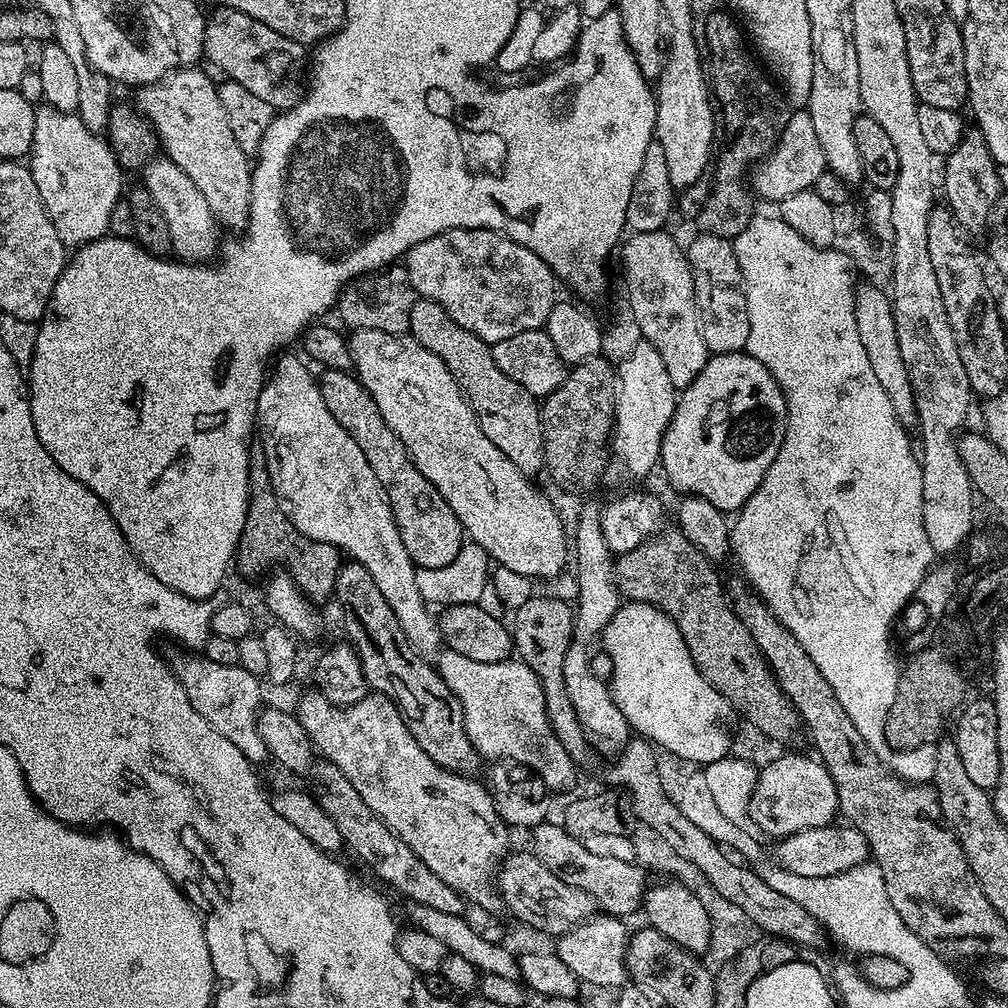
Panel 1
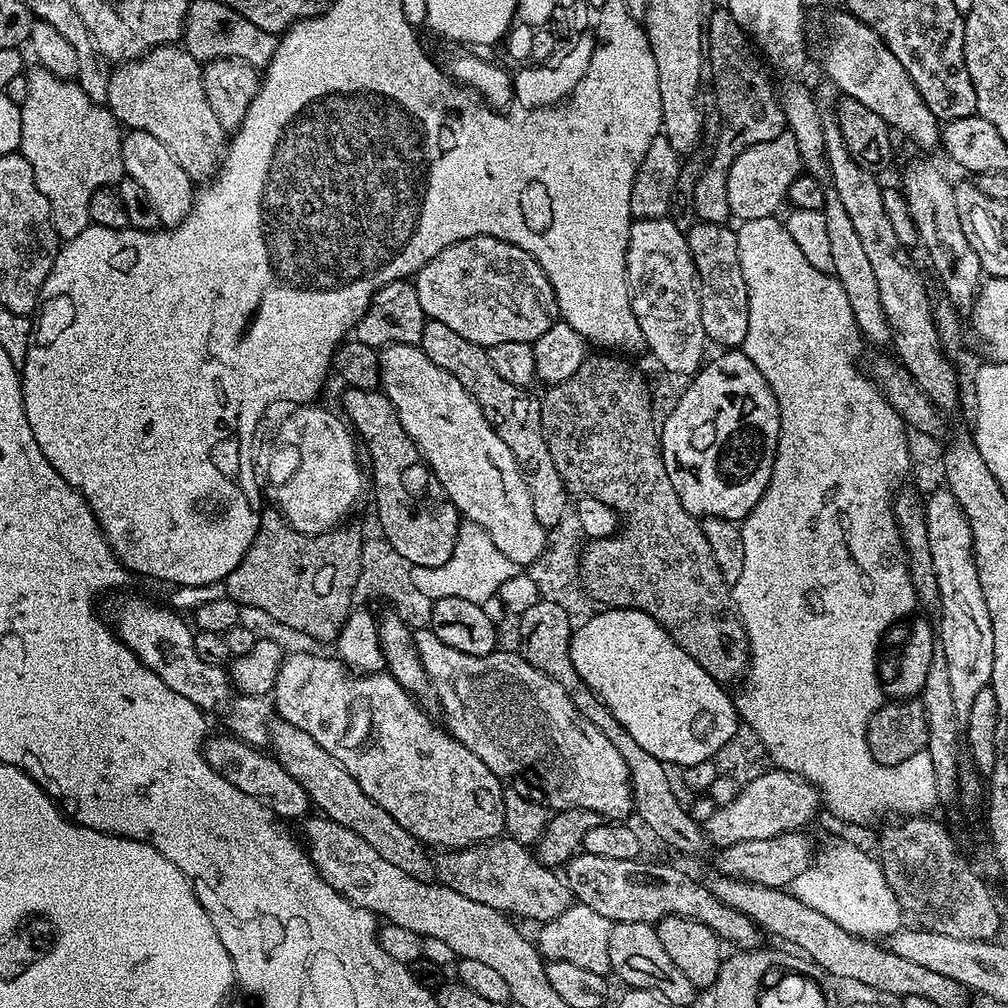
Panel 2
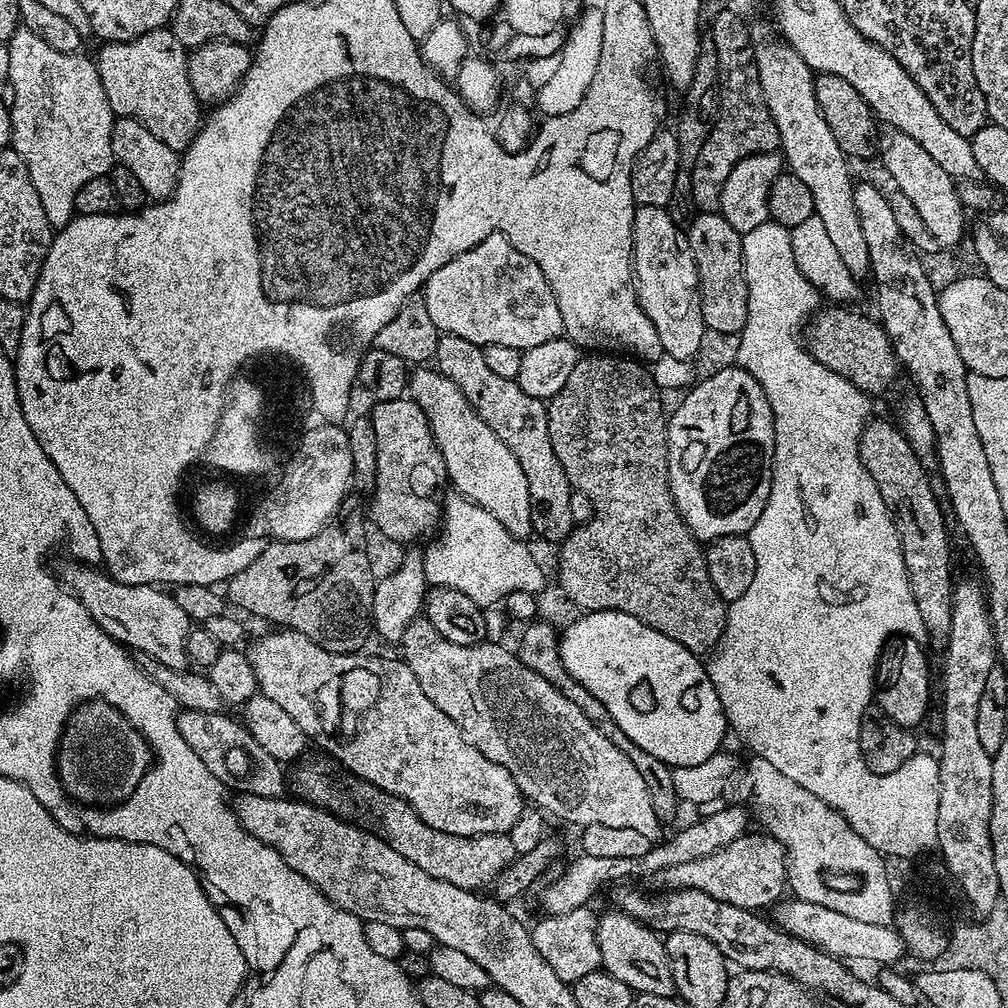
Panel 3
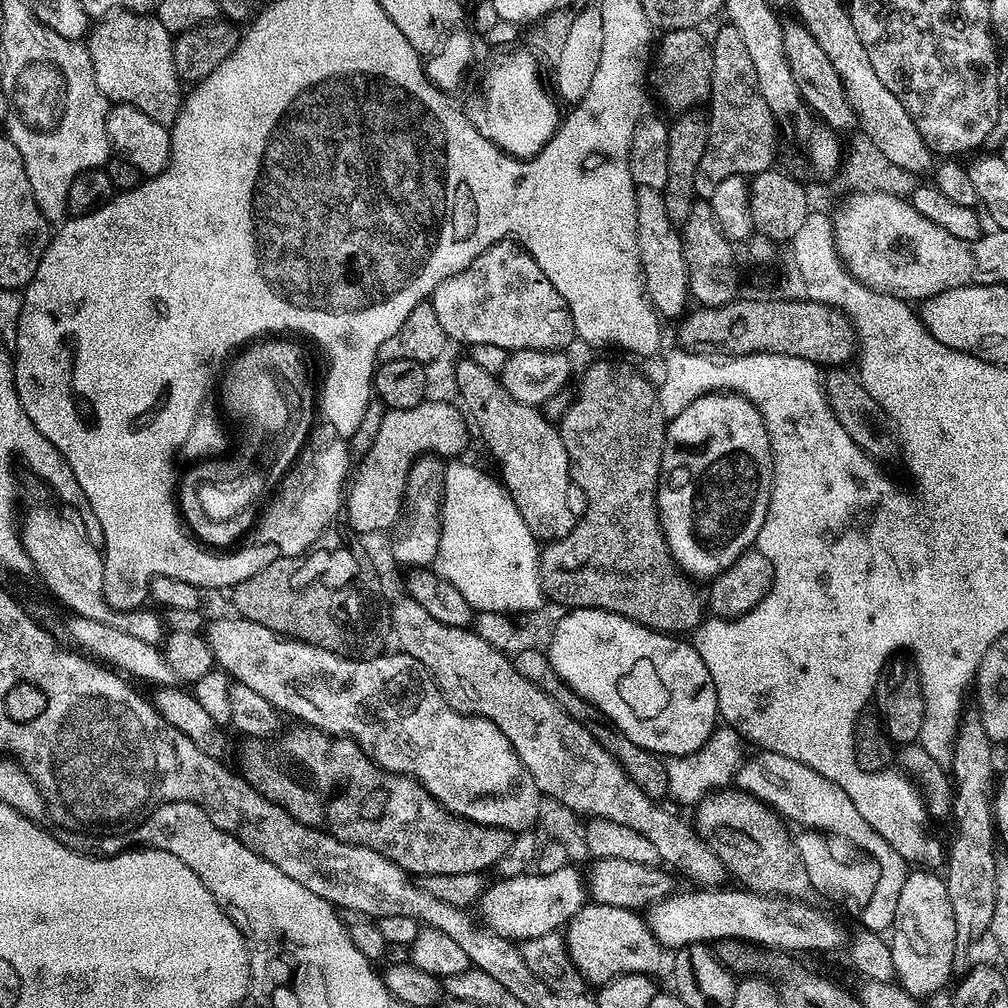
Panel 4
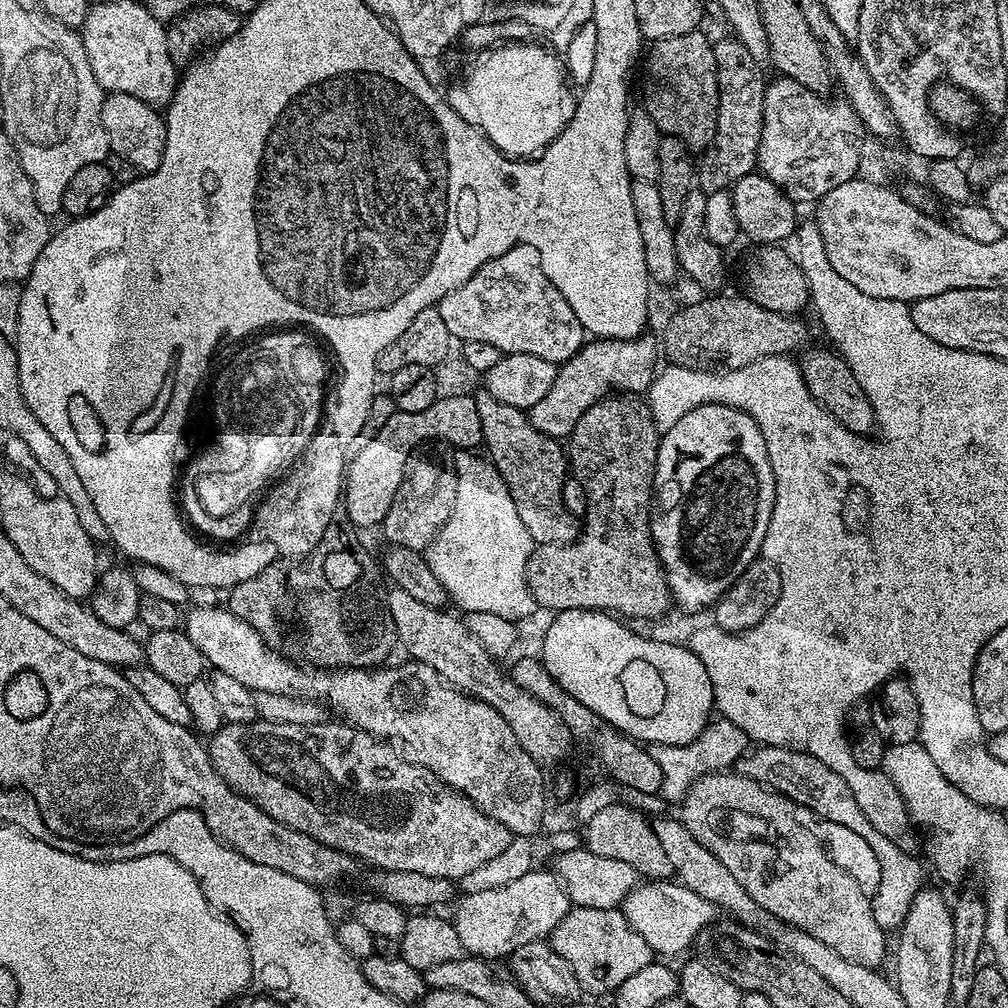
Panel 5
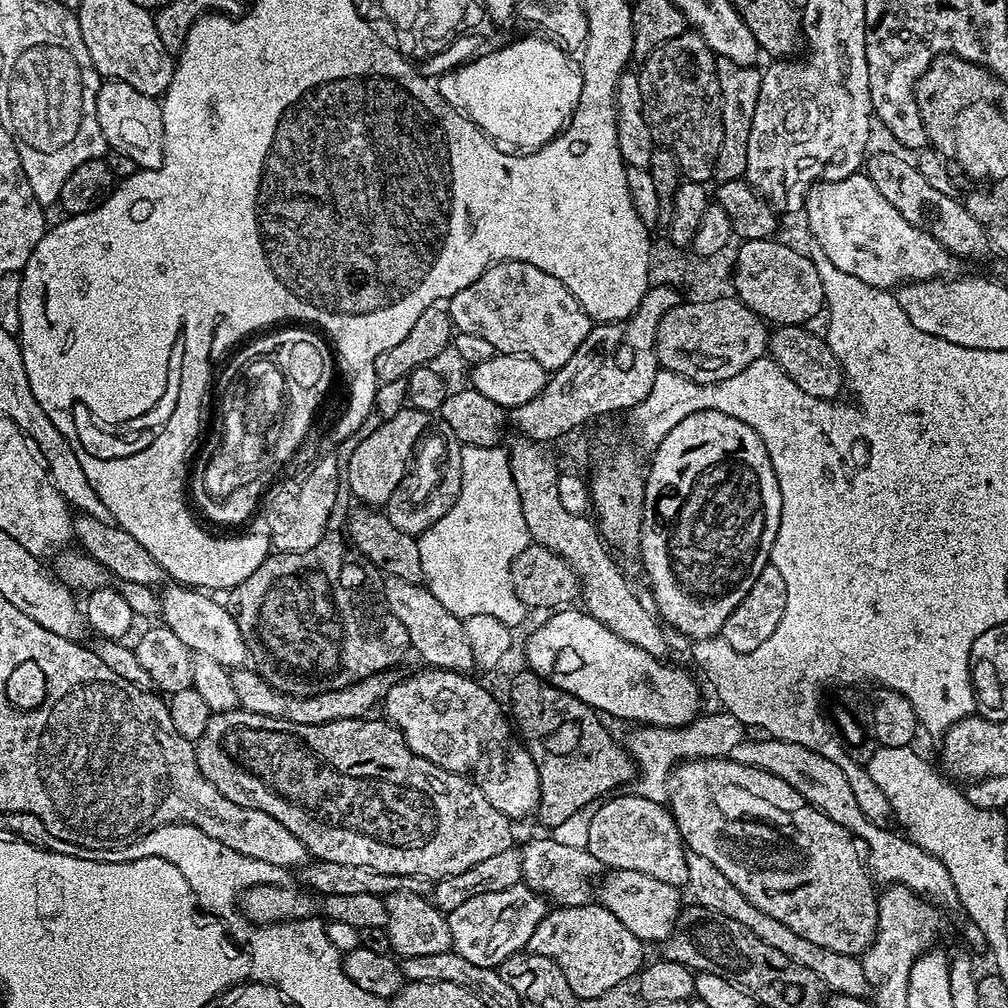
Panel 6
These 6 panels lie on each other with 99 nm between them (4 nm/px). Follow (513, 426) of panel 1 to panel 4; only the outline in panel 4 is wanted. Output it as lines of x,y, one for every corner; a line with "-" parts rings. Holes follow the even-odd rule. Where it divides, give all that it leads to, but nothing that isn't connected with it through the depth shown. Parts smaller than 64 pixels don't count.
464,358
456,364
456,388
460,391
459,403
473,425
480,427
480,436
504,472
511,507
530,526
533,537
540,542
566,538
578,519
570,514
566,490
570,483
568,455
562,446
559,427
543,416
535,404
518,402
510,390
478,362

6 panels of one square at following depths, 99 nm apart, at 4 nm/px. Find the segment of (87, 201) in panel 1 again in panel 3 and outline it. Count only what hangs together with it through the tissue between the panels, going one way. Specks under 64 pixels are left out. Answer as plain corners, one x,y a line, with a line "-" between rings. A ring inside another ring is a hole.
23,26
17,27
8,40
8,53
10,54
10,74
8,75
8,83
14,86
14,102
10,105
12,114
12,138
10,146
22,158
22,162
26,162
26,170
30,170
30,182
34,182
34,190
38,190
38,198
42,201
42,210
46,210
46,218
50,222
53,230
65,228
77,215
76,199
78,198
78,190
82,190
82,186
86,186
86,182
91,182
93,178
99,176
108,176
114,167
114,157
112,154
112,125
114,117
110,110
110,102
106,102
106,90
102,90
102,78
96,69
95,59
91,55
84,56
80,52
63,52
62,50
54,50
54,46
50,46
47,42
42,42
42,38
38,38
38,34
34,34
34,30

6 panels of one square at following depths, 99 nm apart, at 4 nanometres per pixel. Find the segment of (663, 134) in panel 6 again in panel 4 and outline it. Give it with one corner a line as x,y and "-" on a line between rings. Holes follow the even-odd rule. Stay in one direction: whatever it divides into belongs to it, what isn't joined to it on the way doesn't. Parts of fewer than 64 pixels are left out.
696,28
669,29
661,42
659,39
656,48
650,82
655,95
657,92
665,104
675,110
689,109
702,96
707,97
711,93
712,51
707,37
699,32

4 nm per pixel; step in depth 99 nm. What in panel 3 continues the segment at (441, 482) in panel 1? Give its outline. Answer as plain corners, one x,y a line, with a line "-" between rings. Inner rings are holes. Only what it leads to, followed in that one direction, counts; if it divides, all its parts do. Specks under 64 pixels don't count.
420,366
408,377
407,395
416,401
430,422
451,487
482,506
482,510
494,514
494,518
498,518
512,536
531,537
530,486
526,482
526,474
522,474
522,466
518,466
518,458
514,458
506,442
502,442
502,438
498,438
482,418
478,418
456,383
435,367

